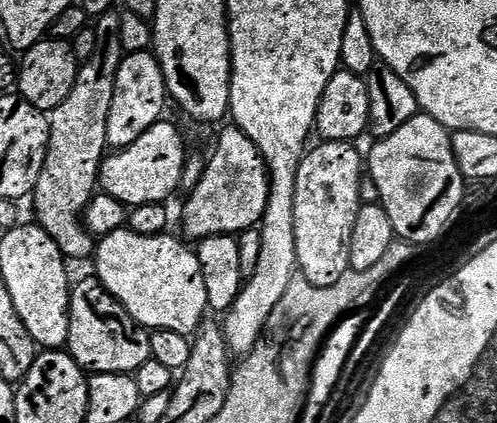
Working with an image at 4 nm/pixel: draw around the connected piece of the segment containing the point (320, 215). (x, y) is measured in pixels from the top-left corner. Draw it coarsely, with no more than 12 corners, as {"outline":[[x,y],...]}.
{"outline":[[310,147],[295,178],[295,250],[311,286],[349,271],[363,156]]}

